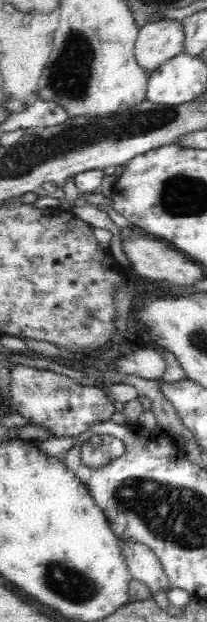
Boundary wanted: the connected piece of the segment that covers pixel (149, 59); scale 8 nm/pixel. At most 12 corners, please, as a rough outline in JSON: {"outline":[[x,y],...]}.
{"outline":[[147,22],[134,43],[150,75],[183,52],[183,26]]}

